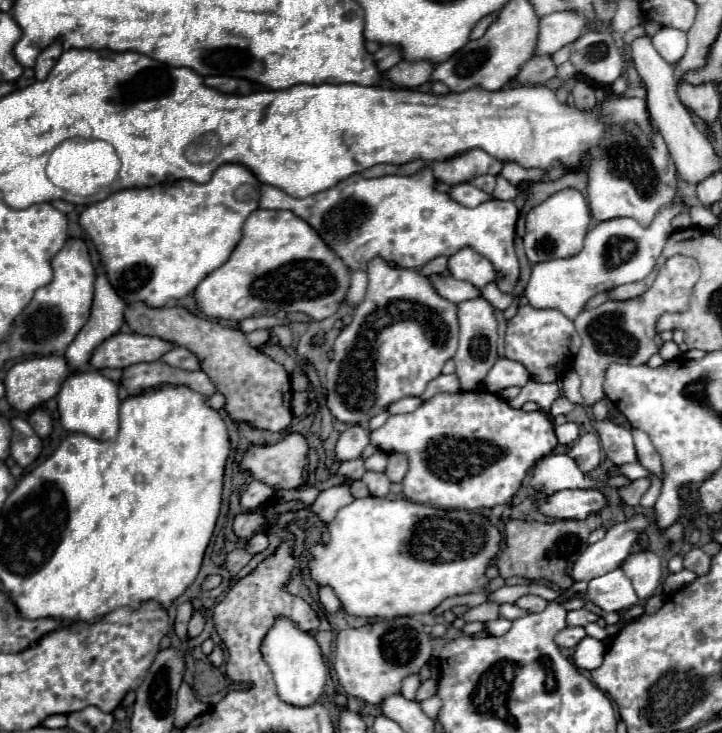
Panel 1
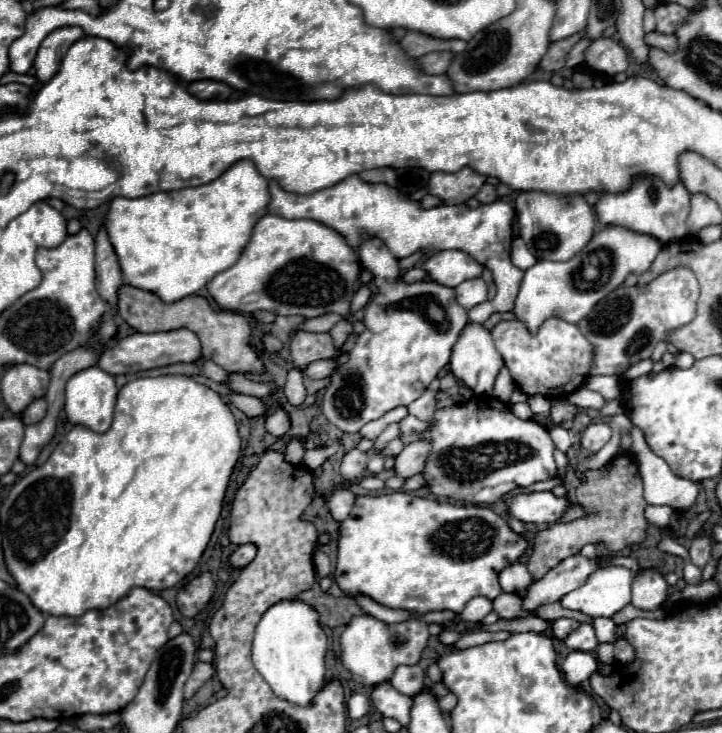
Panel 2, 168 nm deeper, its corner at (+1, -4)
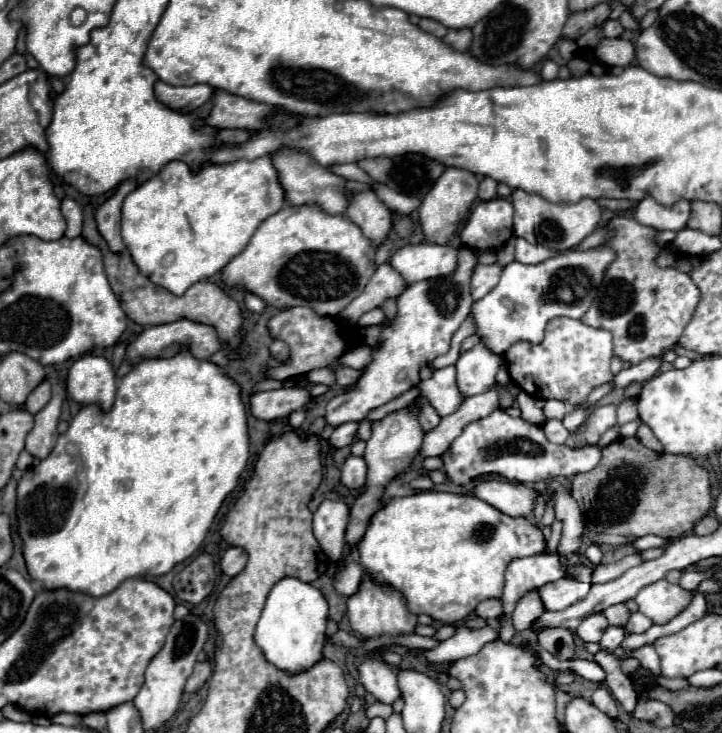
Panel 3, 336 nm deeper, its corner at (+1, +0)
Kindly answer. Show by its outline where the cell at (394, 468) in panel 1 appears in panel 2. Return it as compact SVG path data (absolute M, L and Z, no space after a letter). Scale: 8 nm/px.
M417 439L415 443L409 443L397 457L395 457L395 471L399 477L413 477L423 471L423 463L427 461L427 455L431 453L431 443L423 443L423 439Z

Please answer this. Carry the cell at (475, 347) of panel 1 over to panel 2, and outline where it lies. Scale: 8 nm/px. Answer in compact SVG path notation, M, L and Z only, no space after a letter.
M469 323L453 347L449 367L475 395L493 395L493 383L503 367L503 359L495 349L491 333L483 325Z

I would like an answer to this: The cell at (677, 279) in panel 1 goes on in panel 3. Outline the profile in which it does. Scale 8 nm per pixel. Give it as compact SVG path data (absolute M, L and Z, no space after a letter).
M625 215L611 219L609 227L615 231L615 237L607 243L611 243L611 247L615 247L619 255L607 269L599 293L581 321L589 327L611 331L613 357L635 365L647 357L661 355L679 341L683 329L687 327L699 305L699 289L687 273L673 267L661 269L655 263L659 247L653 241L653 227L639 225Z

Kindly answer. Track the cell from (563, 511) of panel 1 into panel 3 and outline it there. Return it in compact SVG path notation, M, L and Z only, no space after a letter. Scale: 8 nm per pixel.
M499 479L479 483L473 495L511 517L529 517L537 505L537 493L531 487Z

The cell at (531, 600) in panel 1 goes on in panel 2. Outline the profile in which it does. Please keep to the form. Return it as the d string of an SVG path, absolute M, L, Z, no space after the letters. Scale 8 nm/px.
M501 593L497 599L493 599L493 611L501 619L527 617L527 613L521 609L521 597L519 595L509 595L509 593Z

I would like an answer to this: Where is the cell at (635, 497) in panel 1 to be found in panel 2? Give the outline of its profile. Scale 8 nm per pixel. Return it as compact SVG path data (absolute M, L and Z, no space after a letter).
M631 453L617 455L611 463L607 463L605 469L599 471L587 471L581 477L581 485L577 487L577 503L585 509L587 517L569 521L569 523L557 523L545 531L535 533L533 553L527 563L531 575L541 579L549 569L557 567L563 559L575 555L581 551L587 543L603 543L609 551L619 553L625 547L633 543L643 543L647 539L647 519L643 515L647 503L643 499L643 483L639 475L639 467Z

